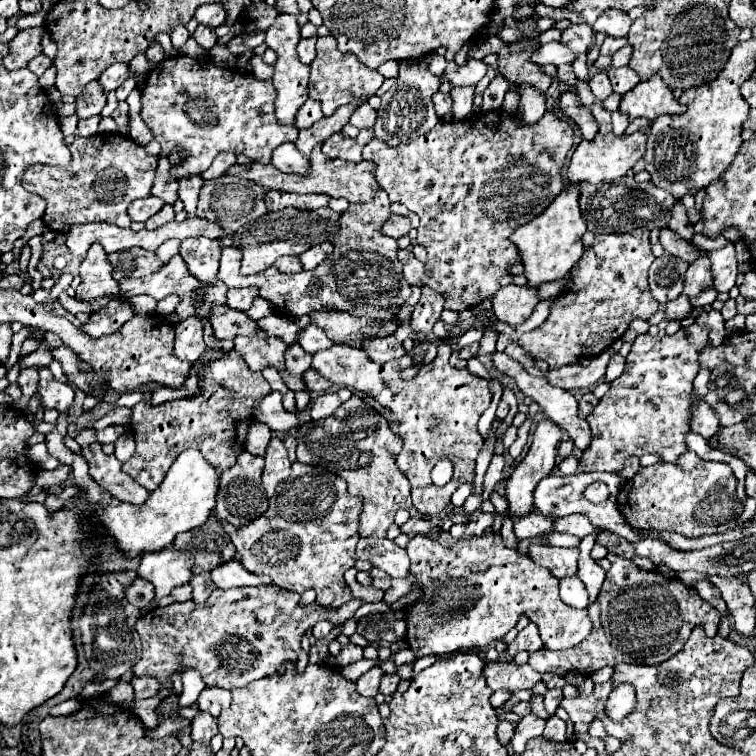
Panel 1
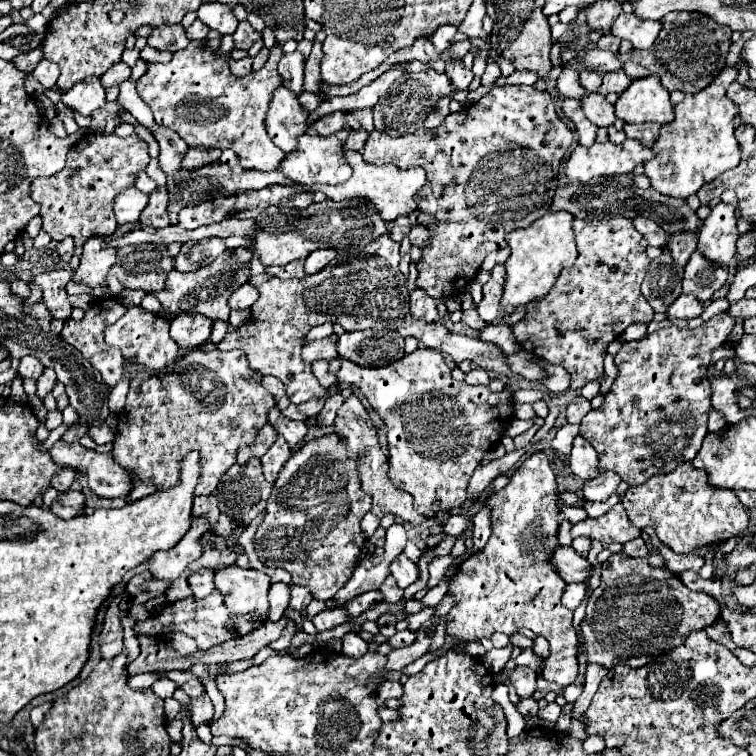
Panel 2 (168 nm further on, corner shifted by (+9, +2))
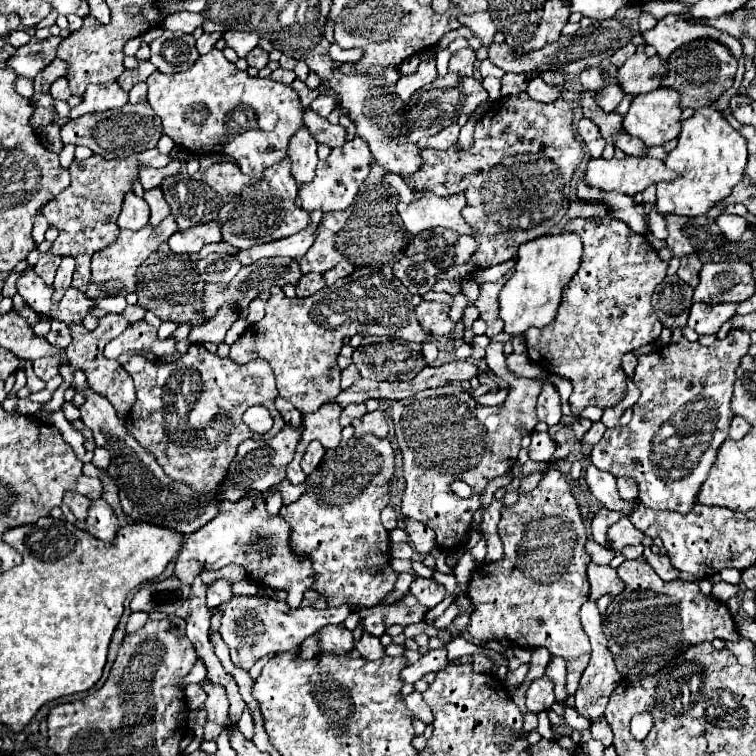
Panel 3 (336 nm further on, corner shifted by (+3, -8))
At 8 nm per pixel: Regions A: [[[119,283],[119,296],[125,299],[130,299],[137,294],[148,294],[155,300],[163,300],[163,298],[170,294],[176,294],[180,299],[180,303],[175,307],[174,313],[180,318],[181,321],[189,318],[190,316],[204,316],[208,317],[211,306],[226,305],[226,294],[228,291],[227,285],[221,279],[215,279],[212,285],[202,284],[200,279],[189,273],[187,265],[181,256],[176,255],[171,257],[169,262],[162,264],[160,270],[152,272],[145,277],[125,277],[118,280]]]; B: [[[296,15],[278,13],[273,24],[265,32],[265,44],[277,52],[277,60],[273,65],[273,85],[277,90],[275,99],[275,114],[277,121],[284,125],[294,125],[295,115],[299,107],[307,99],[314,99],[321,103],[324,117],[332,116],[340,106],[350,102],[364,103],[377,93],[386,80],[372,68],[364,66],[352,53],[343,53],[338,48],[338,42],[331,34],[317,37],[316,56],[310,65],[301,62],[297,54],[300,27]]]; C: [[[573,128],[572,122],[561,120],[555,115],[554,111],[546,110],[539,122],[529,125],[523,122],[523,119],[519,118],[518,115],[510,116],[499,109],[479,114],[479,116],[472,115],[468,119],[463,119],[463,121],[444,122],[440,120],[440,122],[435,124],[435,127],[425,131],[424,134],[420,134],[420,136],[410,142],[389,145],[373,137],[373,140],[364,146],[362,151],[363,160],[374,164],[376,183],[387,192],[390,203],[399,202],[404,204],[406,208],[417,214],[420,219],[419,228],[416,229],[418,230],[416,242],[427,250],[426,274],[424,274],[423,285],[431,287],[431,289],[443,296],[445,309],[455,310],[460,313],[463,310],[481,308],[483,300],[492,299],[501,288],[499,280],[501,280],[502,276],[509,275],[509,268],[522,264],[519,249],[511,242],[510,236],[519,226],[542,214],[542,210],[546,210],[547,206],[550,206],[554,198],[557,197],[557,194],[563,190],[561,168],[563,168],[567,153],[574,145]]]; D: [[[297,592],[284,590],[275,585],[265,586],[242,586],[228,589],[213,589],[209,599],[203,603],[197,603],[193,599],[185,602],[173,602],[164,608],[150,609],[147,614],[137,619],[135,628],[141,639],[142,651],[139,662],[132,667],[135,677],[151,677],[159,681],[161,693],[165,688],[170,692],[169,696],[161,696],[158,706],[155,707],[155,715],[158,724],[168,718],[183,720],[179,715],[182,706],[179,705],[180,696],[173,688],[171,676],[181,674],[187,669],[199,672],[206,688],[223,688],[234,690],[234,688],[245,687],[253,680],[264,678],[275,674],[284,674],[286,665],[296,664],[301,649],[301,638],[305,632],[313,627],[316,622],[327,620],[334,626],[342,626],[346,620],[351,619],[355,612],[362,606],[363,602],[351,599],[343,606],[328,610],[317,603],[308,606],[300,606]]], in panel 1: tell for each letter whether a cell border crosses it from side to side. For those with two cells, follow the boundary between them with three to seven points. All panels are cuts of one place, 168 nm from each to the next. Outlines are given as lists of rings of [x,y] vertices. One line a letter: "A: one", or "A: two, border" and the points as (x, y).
A: one
B: two, border (310, 65), (307, 85), (308, 98)
C: one
D: one

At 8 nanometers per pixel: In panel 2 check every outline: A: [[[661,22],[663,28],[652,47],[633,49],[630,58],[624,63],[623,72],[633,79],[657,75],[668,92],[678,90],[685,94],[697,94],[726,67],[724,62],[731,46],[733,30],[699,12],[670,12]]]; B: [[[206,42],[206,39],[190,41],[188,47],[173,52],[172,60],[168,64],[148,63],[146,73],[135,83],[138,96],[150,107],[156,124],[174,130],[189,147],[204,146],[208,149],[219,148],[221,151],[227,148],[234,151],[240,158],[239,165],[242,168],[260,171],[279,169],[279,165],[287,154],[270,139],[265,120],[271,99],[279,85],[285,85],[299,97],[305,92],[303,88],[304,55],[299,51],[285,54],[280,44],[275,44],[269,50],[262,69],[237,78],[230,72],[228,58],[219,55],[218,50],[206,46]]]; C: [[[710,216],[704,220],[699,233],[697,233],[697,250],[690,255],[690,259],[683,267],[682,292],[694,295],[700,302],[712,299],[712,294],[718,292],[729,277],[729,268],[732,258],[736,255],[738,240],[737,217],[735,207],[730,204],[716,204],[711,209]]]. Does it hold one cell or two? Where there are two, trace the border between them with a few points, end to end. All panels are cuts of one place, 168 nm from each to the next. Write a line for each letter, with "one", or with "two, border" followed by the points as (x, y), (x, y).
A: one
B: two, border (284, 53), (277, 62), (277, 72), (283, 84)
C: two, border (697, 250), (712, 262), (727, 266)

